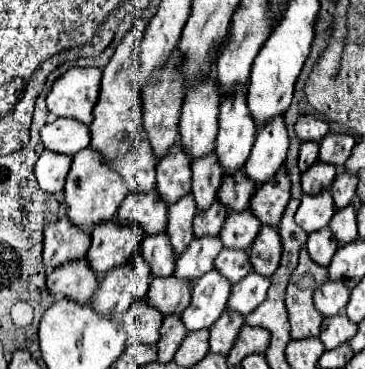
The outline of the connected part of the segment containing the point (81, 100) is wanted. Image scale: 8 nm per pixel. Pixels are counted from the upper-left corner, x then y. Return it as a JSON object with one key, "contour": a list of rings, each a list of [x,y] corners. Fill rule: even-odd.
{"contour":[[[72,67],[62,73],[46,99],[48,109],[58,117],[70,117],[84,125],[92,121],[92,107],[98,101],[102,71],[96,67]]]}

